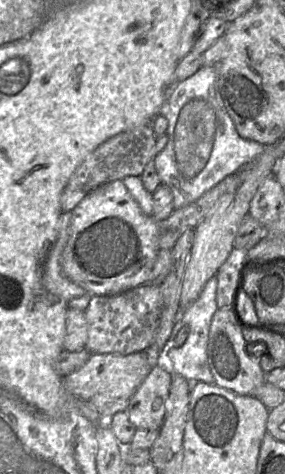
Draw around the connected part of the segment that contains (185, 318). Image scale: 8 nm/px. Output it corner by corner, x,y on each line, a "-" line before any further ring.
213,276
205,284
198,299
188,307
182,309
179,319
175,323
171,338
176,337
182,326
189,329
189,335
181,347
173,347
167,354
173,365
173,375
179,375
192,383
204,382
214,384
215,380
208,363
207,346
209,339
209,330
214,313
218,309
216,303
217,277

